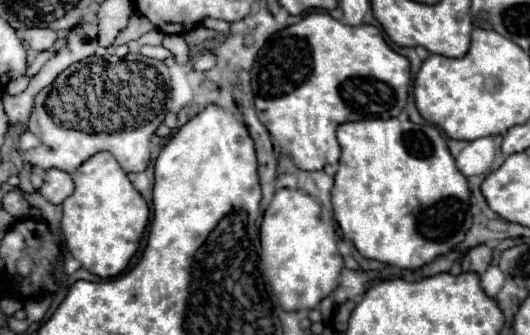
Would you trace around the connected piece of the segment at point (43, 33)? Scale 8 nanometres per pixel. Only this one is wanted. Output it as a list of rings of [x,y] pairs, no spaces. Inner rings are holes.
[[[28,28],[28,30],[20,30],[18,34],[32,50],[38,50],[38,52],[50,50],[58,40],[58,34],[50,28]]]

